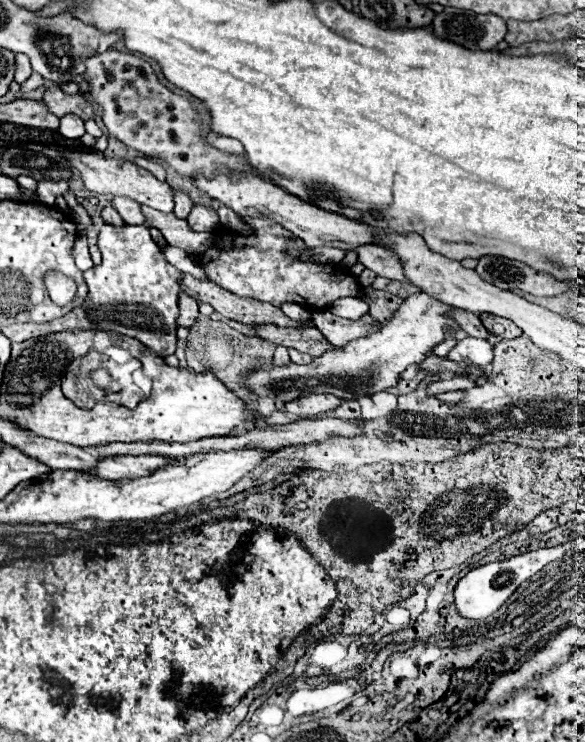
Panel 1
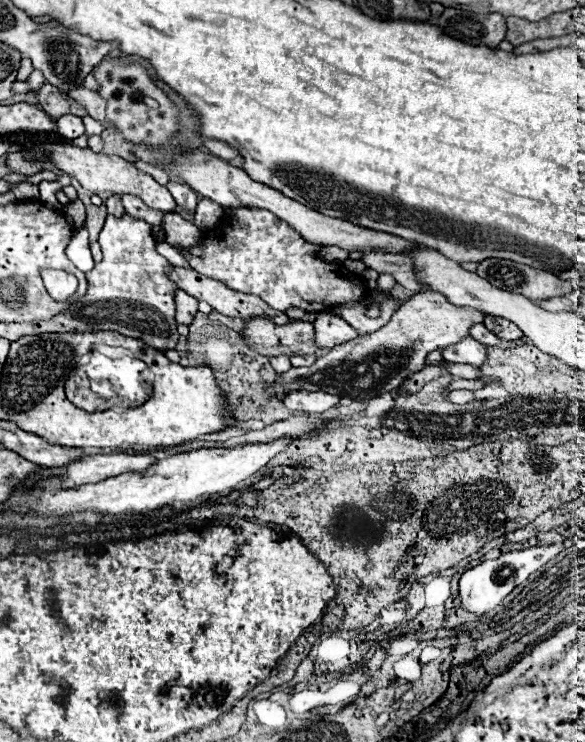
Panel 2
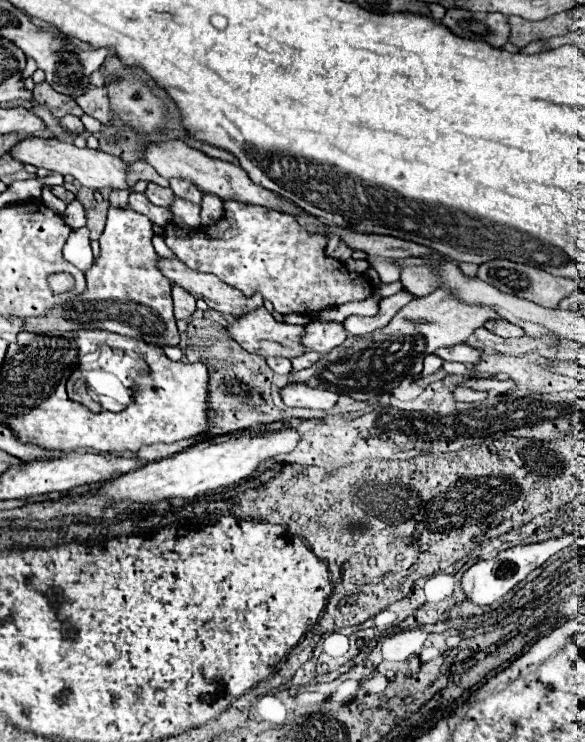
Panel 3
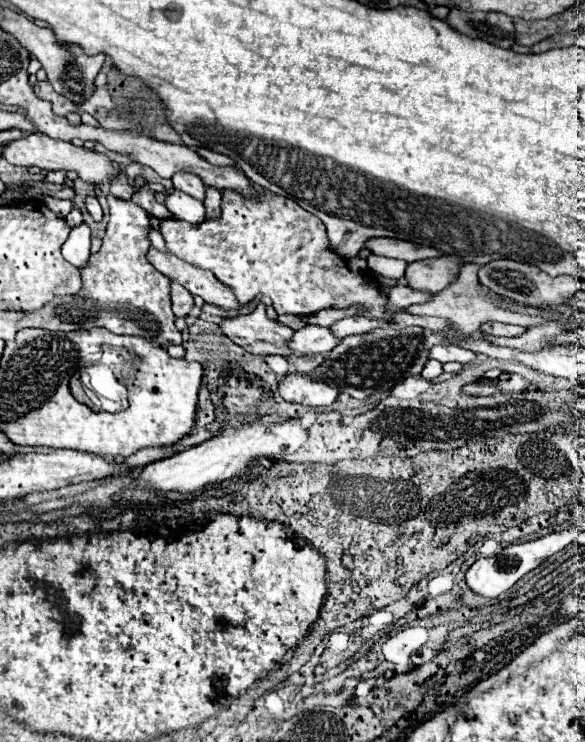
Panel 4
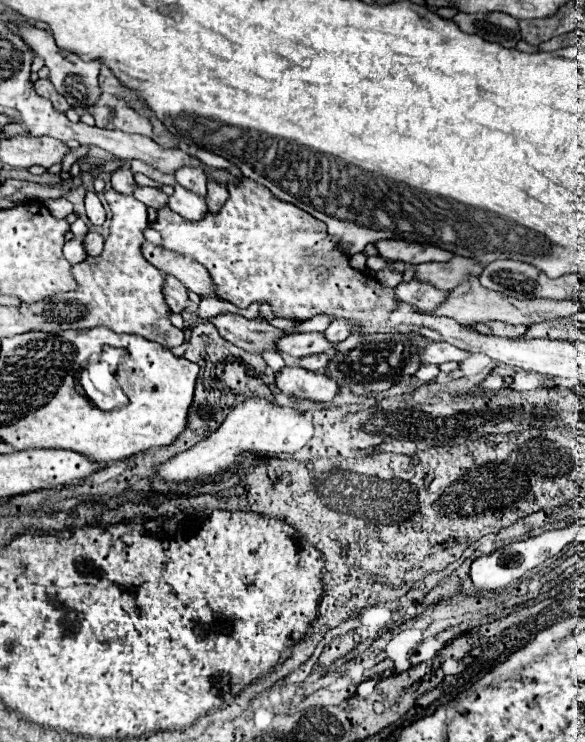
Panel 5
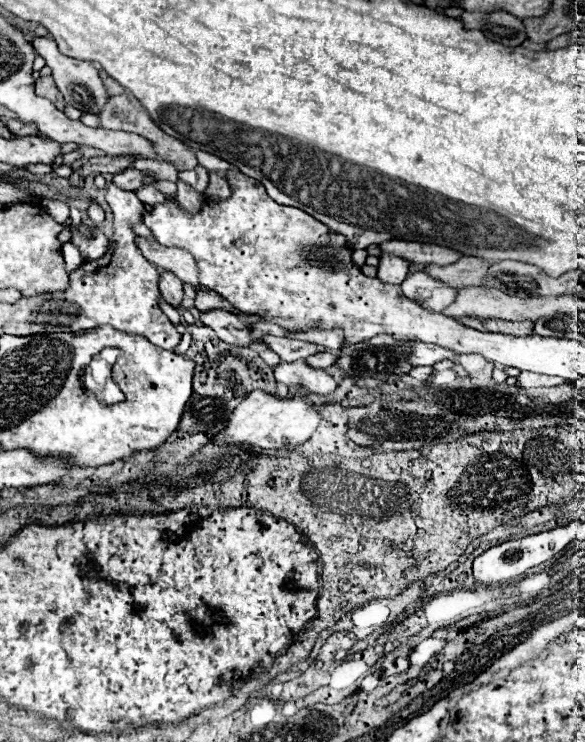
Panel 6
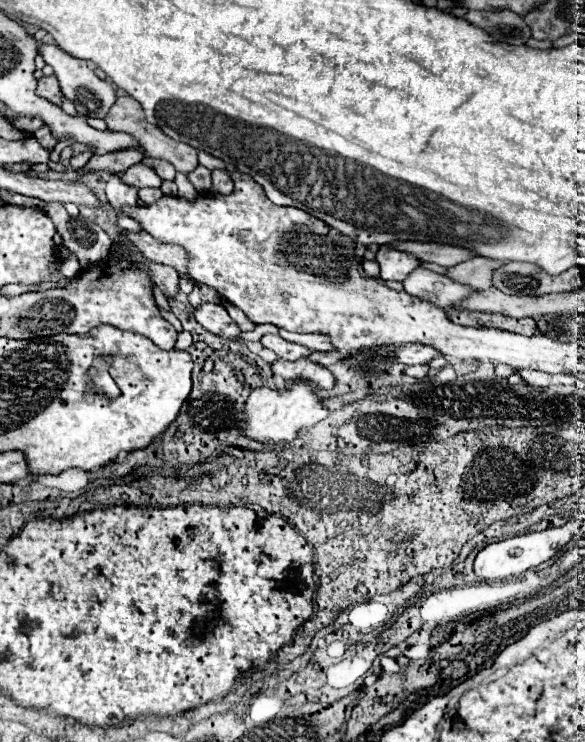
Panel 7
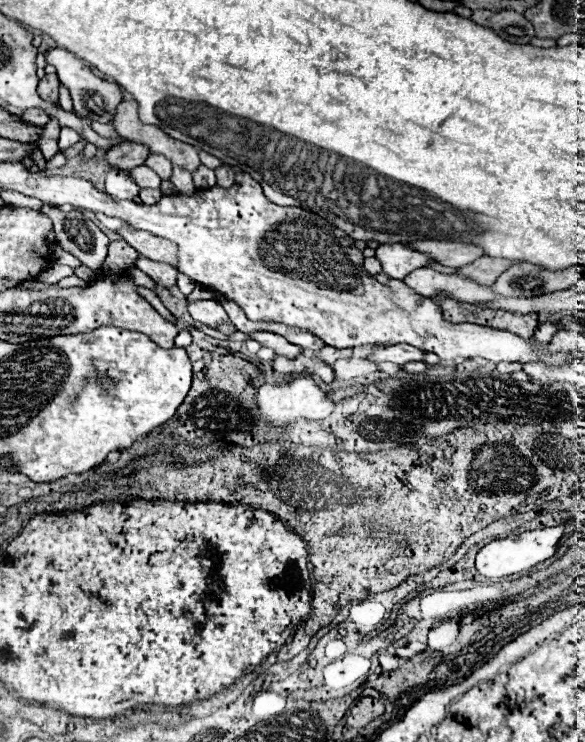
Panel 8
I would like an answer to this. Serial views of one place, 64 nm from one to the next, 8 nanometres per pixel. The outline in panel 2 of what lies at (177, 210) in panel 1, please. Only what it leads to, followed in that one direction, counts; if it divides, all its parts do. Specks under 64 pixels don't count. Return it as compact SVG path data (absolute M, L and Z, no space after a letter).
M168 182L168 190L172 192L172 196L174 196L174 200L176 200L176 204L180 208L186 208L186 210L194 210L196 208L198 200L196 200L196 194L194 194L192 188L176 184L176 182Z

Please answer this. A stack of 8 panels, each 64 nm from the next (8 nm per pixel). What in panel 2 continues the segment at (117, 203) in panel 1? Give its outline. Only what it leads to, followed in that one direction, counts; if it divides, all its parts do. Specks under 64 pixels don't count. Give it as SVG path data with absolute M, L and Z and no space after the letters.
M122 196L122 206L124 214L132 216L134 220L146 220L152 226L158 226L162 220L162 212L148 208L142 200L138 200L138 196Z

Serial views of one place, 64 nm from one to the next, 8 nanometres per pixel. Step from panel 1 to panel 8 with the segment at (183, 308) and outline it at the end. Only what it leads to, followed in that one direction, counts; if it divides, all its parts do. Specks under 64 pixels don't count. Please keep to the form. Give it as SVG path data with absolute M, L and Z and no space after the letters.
M138 256L136 268L142 270L144 274L148 274L162 288L170 290L172 286L176 286L176 274L178 274L178 270L174 266L170 266L170 264L154 264L152 260L146 260L144 256Z

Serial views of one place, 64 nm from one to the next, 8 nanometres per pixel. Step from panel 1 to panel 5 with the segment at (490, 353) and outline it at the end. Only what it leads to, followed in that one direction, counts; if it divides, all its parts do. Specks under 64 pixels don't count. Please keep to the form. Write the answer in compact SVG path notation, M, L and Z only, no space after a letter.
M432 342L428 344L422 352L420 358L424 364L442 364L442 362L462 362L470 354L462 352L460 348L454 348L452 344L442 344L442 342Z

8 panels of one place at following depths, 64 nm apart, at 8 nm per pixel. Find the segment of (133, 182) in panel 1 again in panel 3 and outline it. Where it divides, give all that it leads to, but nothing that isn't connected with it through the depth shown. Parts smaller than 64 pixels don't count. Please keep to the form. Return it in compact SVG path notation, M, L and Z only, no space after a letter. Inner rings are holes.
M26 138L22 140L18 146L12 148L10 156L18 162L24 164L32 164L38 168L46 168L58 174L70 174L74 176L82 186L90 188L90 190L102 190L102 188L126 188L132 190L132 186L128 184L128 164L122 162L118 156L112 154L104 154L100 150L92 150L92 148L76 148L74 144L68 142L60 142L56 138ZM148 182L144 194L146 194L146 198L148 198L154 206L162 206L162 208L170 208L170 204L172 204L172 200L174 200L174 194L172 194L170 188L162 188L162 186L154 184L154 182Z

